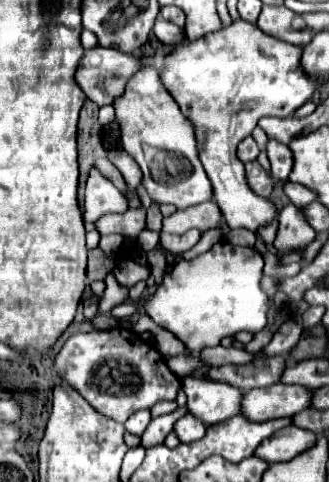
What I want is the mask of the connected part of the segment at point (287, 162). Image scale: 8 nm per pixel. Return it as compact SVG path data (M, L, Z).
M277 140L267 142L267 156L271 162L271 174L275 180L287 180L293 170L293 152L289 146Z

